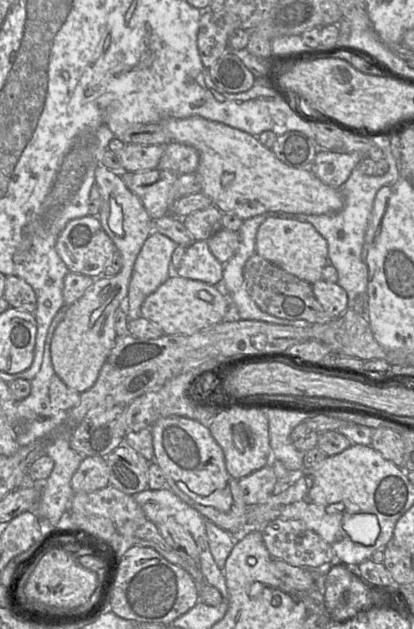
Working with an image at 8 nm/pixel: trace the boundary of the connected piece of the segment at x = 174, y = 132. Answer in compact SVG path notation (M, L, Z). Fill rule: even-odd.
M199 116L183 119L165 118L159 124L170 142L190 145L199 152L196 173L201 178L201 192L208 196L224 214L234 213L242 220L269 211L319 215L339 211L344 205L340 190L324 184L309 169L286 165L274 155L271 149L262 145L256 136Z

